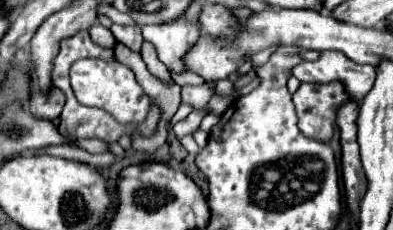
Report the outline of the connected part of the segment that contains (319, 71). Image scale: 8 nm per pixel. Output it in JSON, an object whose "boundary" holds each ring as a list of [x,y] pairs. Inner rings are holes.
{"boundary":[[[324,51],[318,61],[304,61],[296,65],[296,79],[302,83],[332,83],[340,81],[348,93],[348,97],[356,103],[364,99],[364,95],[372,87],[374,67],[358,65],[352,59],[344,57],[344,53]]]}

